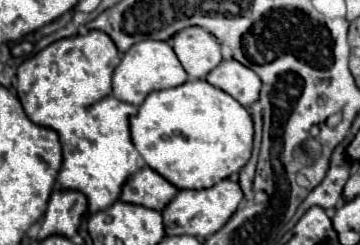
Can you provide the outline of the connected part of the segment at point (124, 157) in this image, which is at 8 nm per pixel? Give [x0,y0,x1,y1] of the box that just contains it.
[16,31,144,215]

